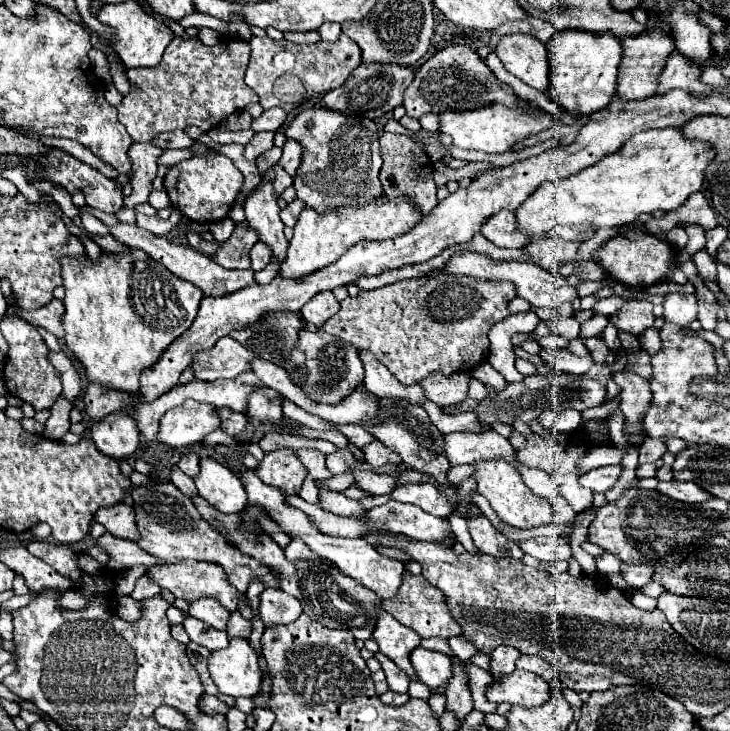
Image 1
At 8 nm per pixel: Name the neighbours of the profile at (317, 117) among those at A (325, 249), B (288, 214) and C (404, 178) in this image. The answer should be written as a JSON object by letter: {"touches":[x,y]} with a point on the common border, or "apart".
{"A":{"touches":[343,205]},"B":{"touches":[302,200]},"C":{"touches":[381,164]}}

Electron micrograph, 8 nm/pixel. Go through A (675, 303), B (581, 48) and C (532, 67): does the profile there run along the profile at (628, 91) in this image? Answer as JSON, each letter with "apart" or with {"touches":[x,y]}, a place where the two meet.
{"A":"apart","B":{"touches":[618,67]},"C":"apart"}

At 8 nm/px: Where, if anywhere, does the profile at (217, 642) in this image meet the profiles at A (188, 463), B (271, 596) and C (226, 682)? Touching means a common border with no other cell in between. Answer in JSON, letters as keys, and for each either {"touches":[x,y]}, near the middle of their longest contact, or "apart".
{"A":"apart","B":"apart","C":{"touches":[222,648]}}

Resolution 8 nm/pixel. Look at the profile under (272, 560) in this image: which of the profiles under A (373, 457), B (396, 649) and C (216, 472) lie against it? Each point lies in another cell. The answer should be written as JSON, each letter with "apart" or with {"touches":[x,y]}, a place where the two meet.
{"A":"apart","B":{"touches":[376,621]},"C":{"touches":[216,508]}}

